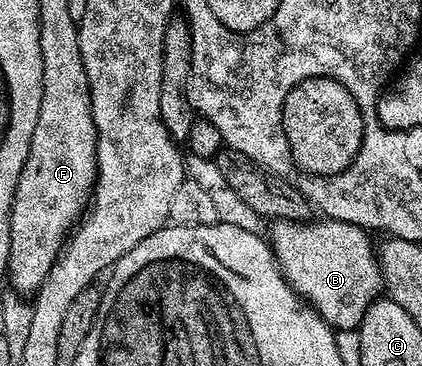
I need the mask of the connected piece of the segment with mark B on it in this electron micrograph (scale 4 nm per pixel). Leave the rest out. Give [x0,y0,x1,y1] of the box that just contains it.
[268,218,384,329]

